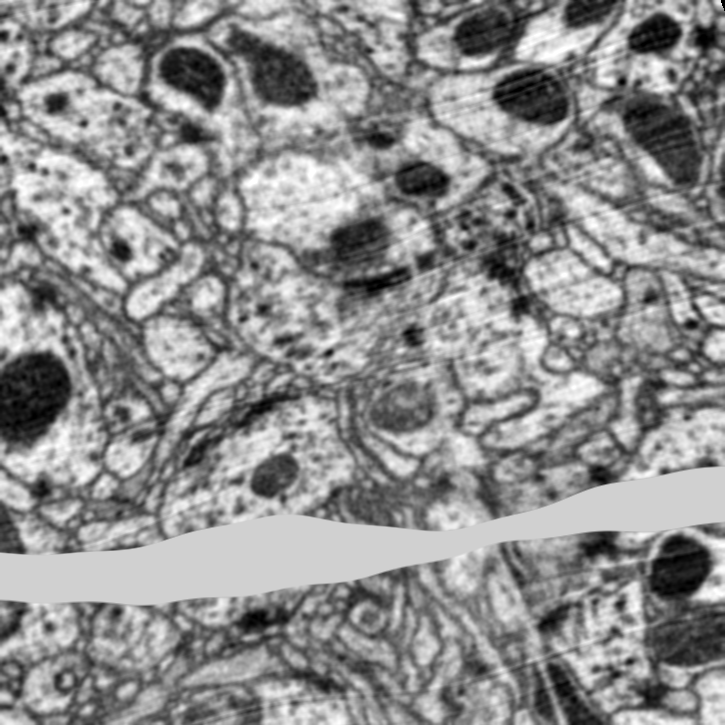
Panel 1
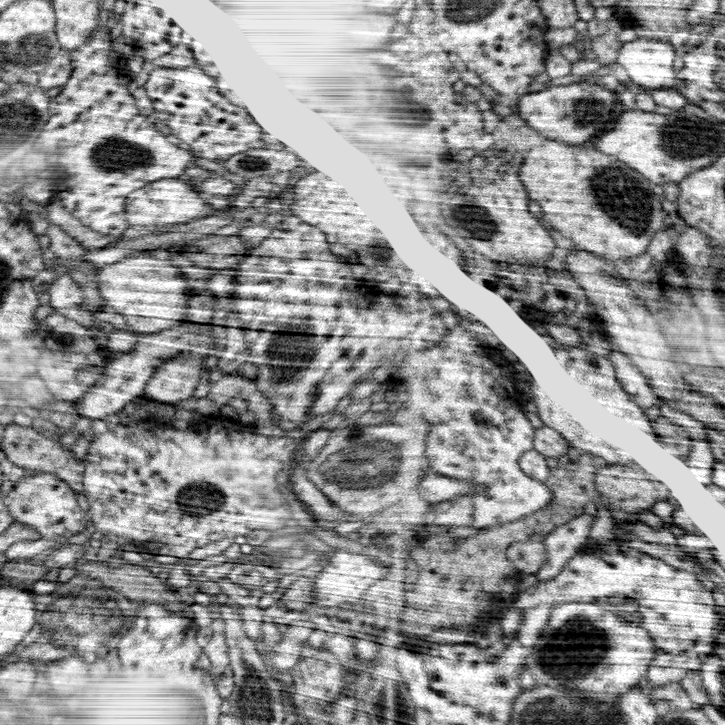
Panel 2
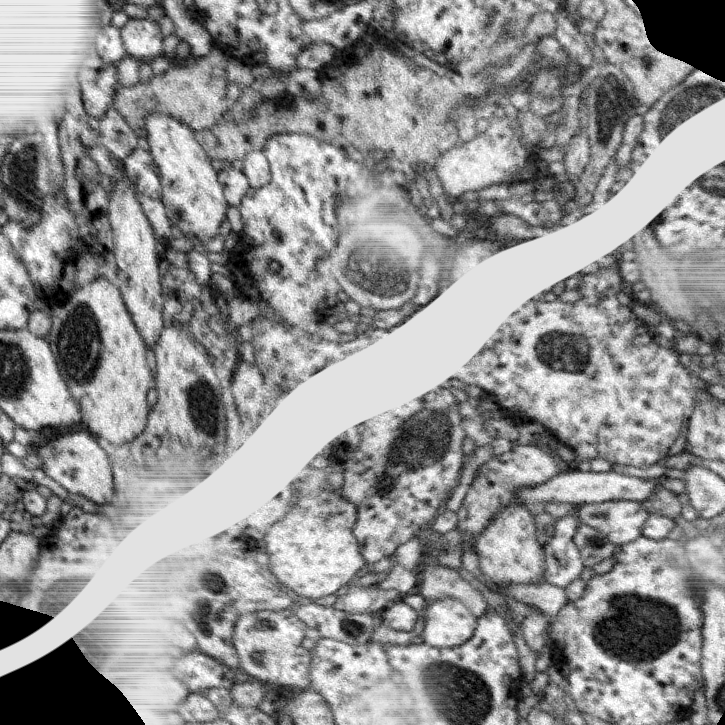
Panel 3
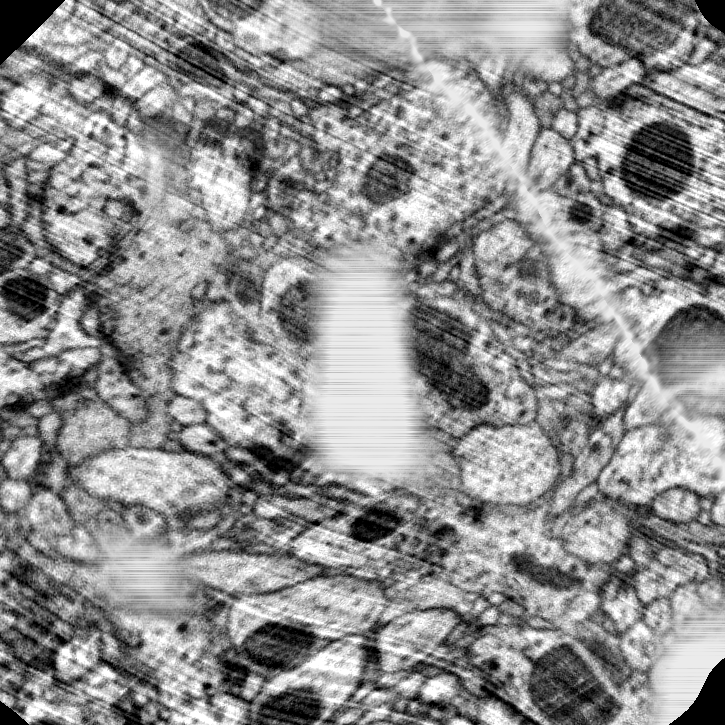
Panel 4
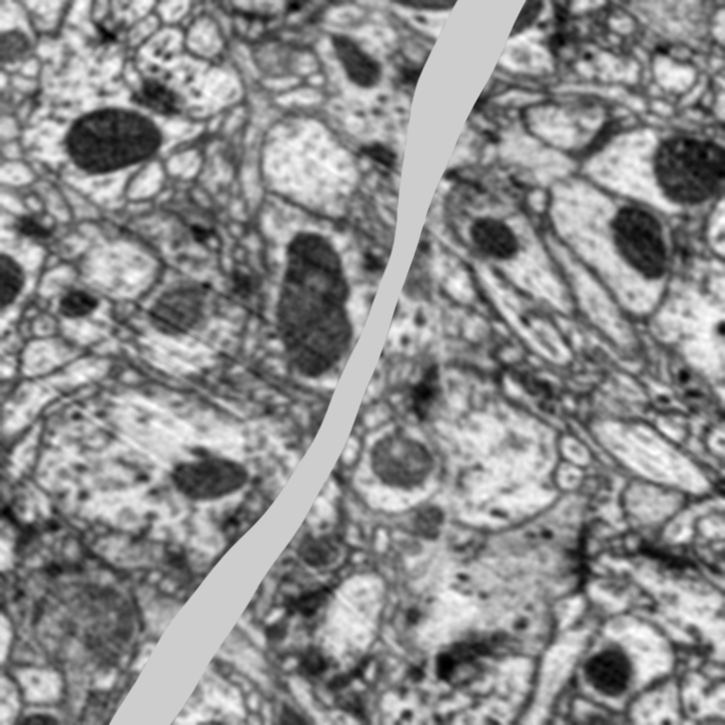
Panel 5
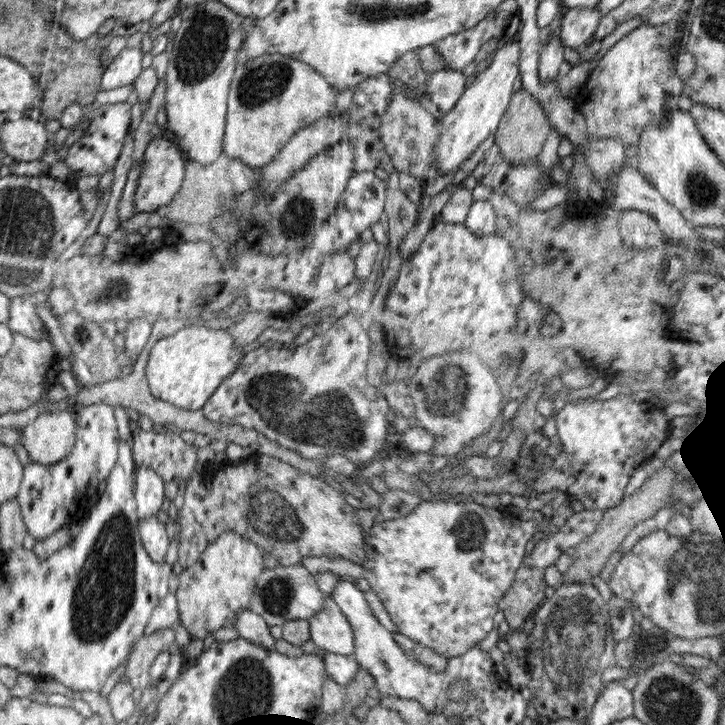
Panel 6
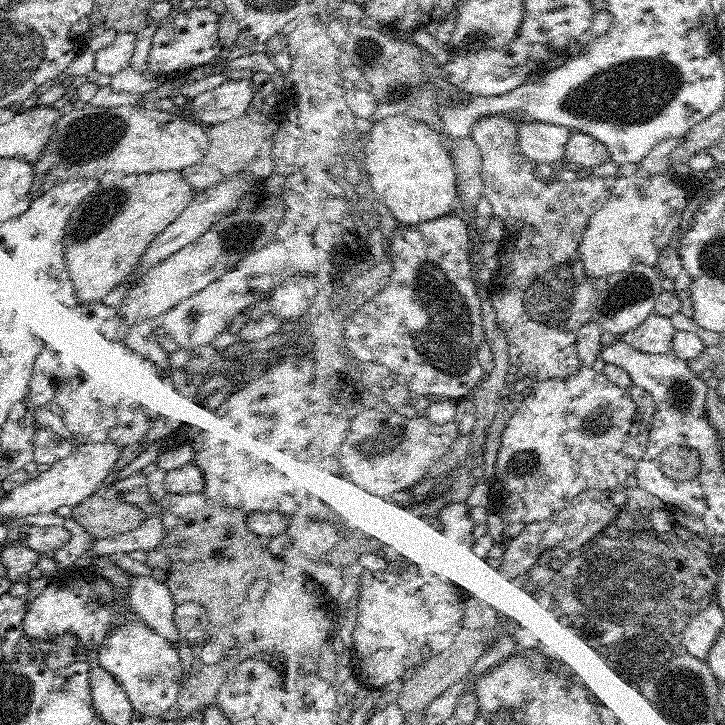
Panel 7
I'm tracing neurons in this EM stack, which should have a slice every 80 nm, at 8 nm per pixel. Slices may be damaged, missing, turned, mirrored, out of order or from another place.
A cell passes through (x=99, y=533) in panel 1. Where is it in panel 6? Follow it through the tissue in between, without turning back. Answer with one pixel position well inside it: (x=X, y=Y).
(x=382, y=722)

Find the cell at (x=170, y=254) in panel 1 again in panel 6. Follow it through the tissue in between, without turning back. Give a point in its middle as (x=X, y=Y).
(x=156, y=538)

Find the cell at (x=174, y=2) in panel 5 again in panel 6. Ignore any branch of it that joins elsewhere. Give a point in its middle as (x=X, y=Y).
(x=4, y=472)

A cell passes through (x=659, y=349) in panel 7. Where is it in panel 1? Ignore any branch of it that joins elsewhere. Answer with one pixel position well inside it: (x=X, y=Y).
(x=130, y=451)

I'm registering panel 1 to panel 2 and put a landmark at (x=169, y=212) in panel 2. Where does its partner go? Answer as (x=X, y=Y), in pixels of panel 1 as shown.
(x=143, y=251)

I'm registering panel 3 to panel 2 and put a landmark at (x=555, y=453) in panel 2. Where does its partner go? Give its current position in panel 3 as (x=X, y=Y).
(x=231, y=168)

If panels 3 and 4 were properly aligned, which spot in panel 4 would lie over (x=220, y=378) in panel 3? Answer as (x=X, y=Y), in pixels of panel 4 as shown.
(x=362, y=505)

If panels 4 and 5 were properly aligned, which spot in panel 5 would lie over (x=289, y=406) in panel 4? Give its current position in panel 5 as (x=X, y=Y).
(x=485, y=419)

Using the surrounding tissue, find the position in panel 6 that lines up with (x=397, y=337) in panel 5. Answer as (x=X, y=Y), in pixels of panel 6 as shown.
(x=348, y=356)

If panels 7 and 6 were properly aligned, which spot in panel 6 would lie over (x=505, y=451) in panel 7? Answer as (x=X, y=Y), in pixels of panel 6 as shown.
(x=457, y=515)

